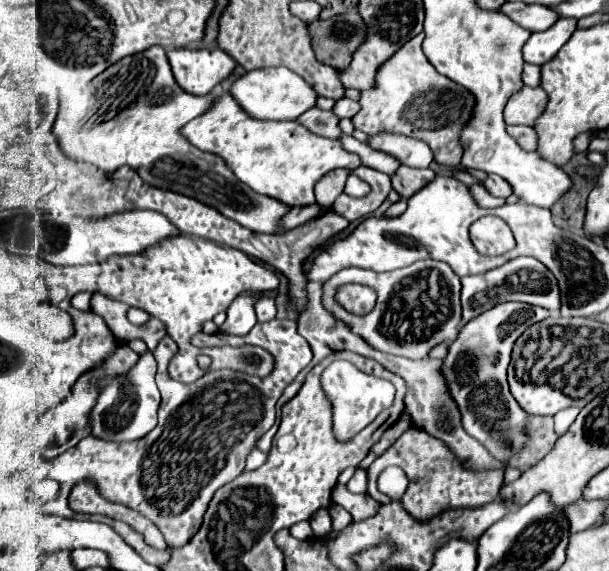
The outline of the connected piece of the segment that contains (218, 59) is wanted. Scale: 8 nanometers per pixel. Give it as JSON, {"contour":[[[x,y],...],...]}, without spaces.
{"contour":[[[171,48],[167,58],[177,84],[195,96],[209,94],[213,86],[225,80],[235,68],[235,62],[229,58],[229,54],[219,48]]]}

